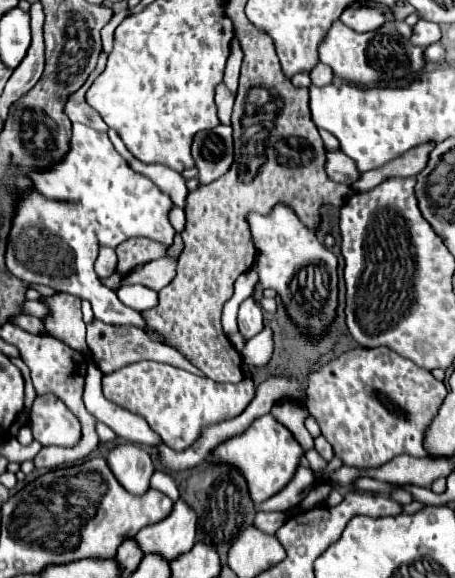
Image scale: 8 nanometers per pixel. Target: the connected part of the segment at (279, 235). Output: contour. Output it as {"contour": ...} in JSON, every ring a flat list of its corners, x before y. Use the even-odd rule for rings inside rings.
{"contour":[[277,204,269,216,261,216,261,214,249,214,247,216,249,222,249,230,251,230,251,240,255,244,255,262,253,268,255,272,259,272,259,284,263,288,273,288,285,308,289,310,289,314,293,316,293,320,299,322,301,328,305,328,307,332,311,332,313,336,319,336,323,332,323,328,327,328,333,318,335,318,335,308,337,308,337,256,333,252,329,252,315,236,315,232,311,232,301,220,299,216,287,206,287,204]]}

